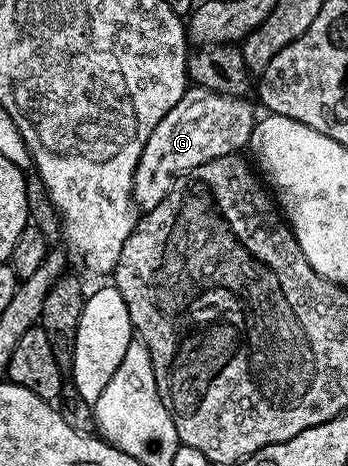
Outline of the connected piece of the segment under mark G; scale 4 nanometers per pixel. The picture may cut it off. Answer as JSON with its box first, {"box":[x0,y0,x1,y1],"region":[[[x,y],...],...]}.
{"box":[132,86,257,211],"region":[[[190,86],[173,108],[157,123],[153,134],[149,135],[145,147],[142,148],[141,159],[138,160],[137,171],[134,172],[132,197],[136,206],[145,211],[157,207],[157,204],[165,199],[165,195],[172,190],[178,179],[189,170],[196,169],[213,159],[245,149],[250,144],[252,131],[257,124],[257,116],[255,117],[249,102],[248,98],[223,96],[219,92],[209,91],[207,88]]]}

